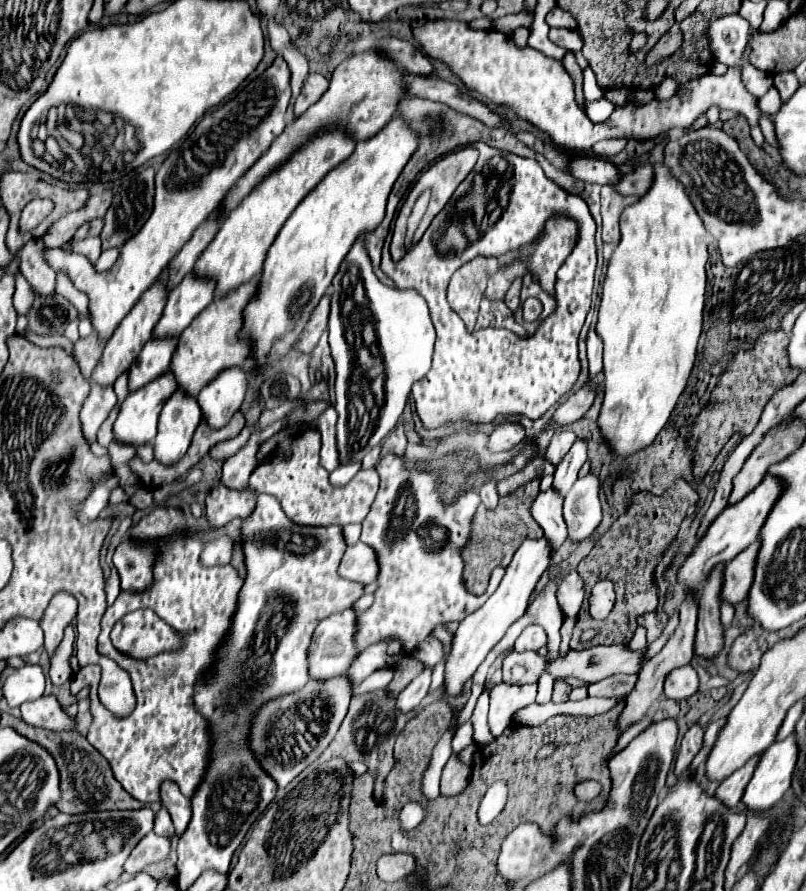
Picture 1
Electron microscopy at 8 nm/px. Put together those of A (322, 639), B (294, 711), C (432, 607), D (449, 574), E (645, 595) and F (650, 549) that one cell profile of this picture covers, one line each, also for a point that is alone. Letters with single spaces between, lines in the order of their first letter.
A
B
C D
E F

